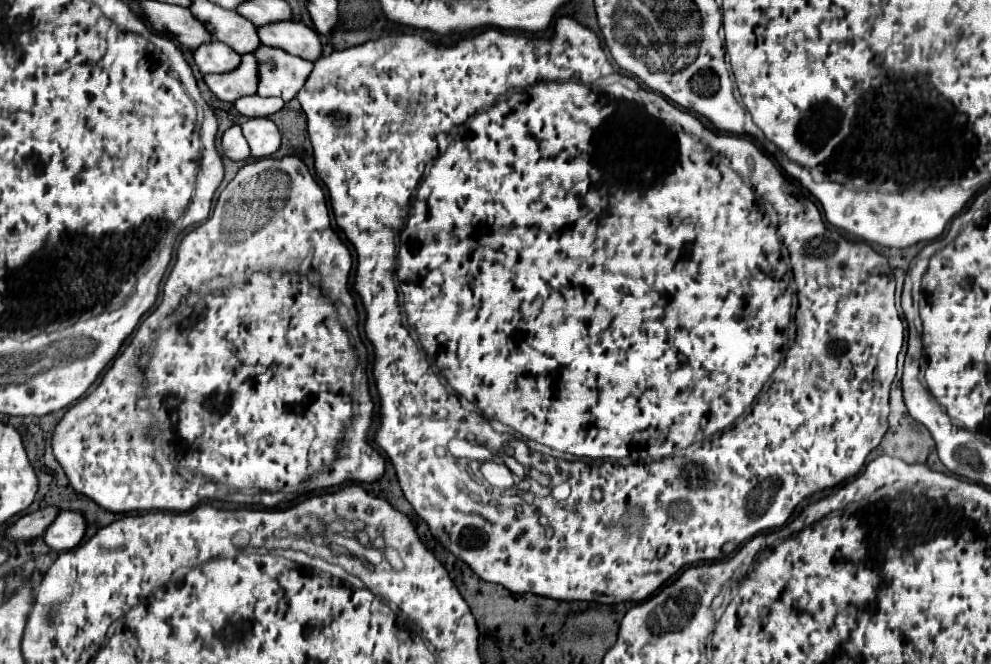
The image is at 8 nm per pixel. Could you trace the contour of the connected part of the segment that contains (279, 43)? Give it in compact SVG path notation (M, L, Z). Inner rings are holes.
M298 21L270 23L268 27L260 27L260 39L268 47L282 49L312 63L322 55L322 43L318 33Z

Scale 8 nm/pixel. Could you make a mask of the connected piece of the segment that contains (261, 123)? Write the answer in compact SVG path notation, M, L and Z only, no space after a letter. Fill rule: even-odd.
M258 117L258 119L248 119L242 125L244 137L250 145L252 151L252 159L266 159L272 157L278 149L280 149L280 131L274 125L274 121L266 119L266 117Z

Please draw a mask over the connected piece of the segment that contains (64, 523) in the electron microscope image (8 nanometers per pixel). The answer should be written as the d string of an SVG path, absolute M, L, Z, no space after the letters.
M60 511L56 521L46 529L44 541L54 551L72 551L86 535L86 519L80 511Z

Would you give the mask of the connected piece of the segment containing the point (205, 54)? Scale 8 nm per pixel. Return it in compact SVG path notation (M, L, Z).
M216 41L208 43L208 47L198 47L194 51L194 61L200 73L230 73L240 65L240 55L232 51L228 45Z

